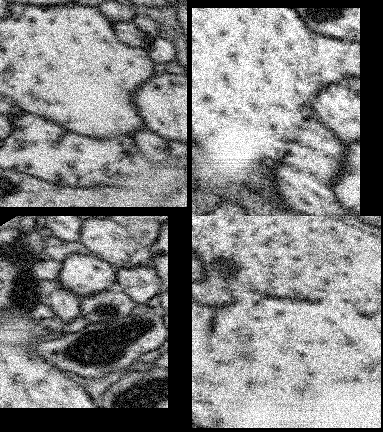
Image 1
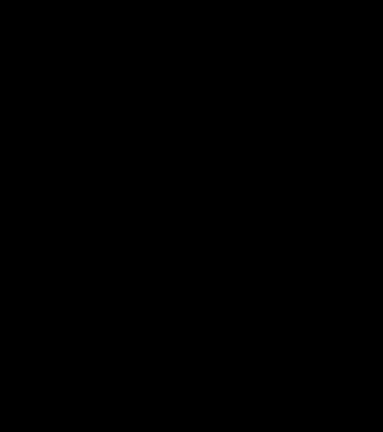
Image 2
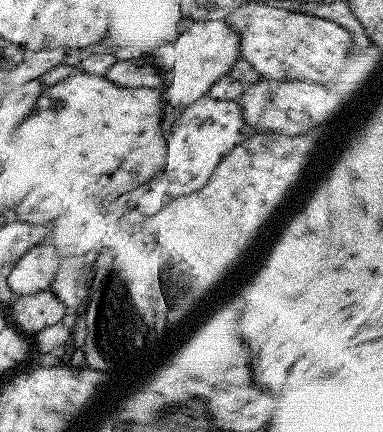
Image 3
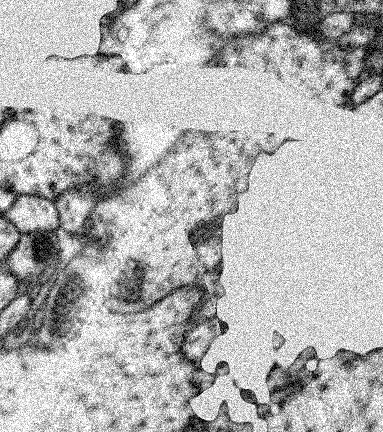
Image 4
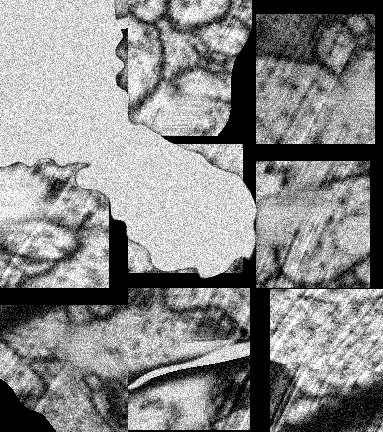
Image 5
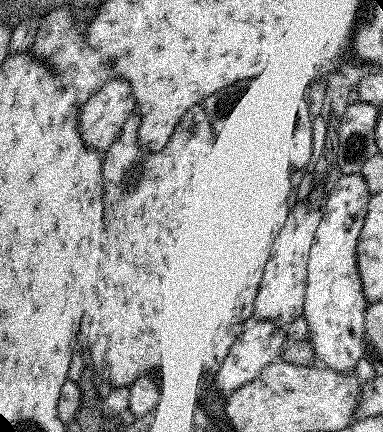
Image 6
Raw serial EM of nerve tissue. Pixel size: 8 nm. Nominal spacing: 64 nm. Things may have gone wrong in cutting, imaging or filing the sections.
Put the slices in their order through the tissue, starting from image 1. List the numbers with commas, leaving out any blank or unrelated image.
1, 3, 4, 5, 6

